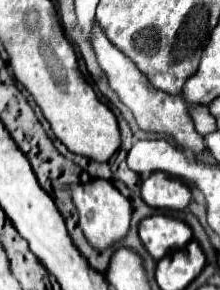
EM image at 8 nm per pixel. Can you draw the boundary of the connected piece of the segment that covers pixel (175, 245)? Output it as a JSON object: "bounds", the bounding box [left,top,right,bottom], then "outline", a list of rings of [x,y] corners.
{"bounds":[139,215,193,261],"outline":[[[151,215],[143,219],[139,223],[139,237],[155,261],[183,249],[193,239],[189,225],[167,215]]]}

